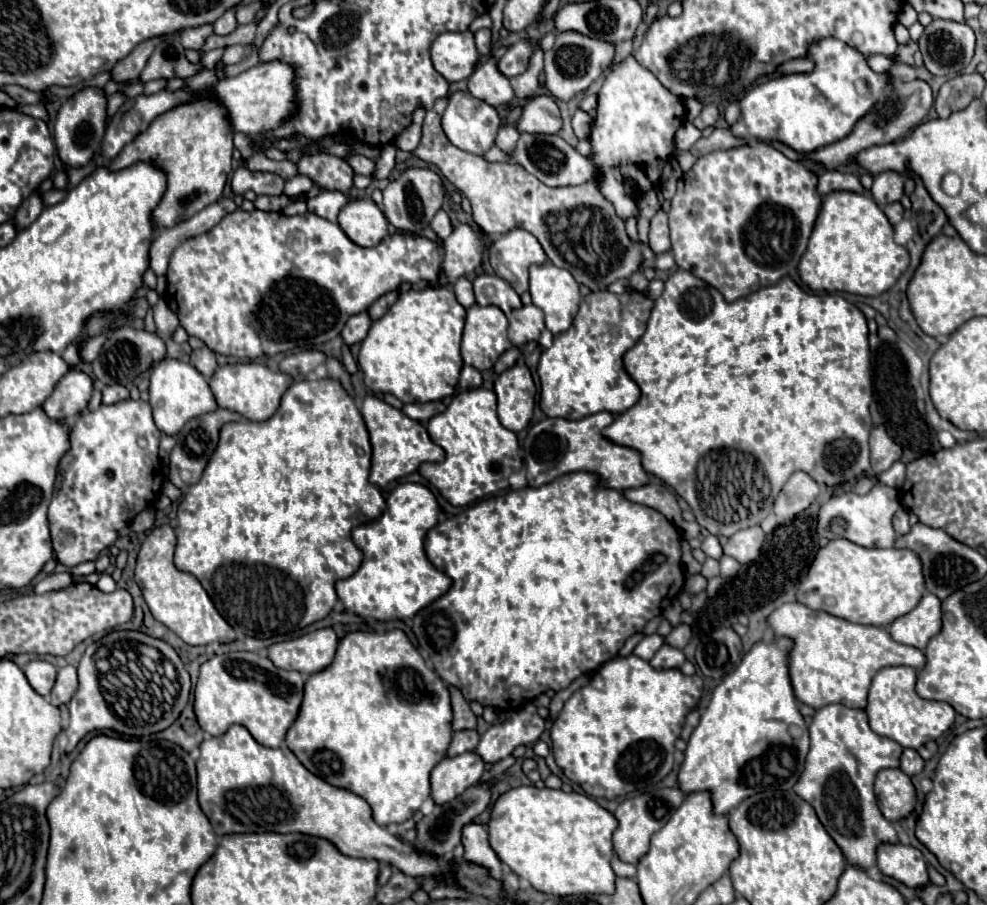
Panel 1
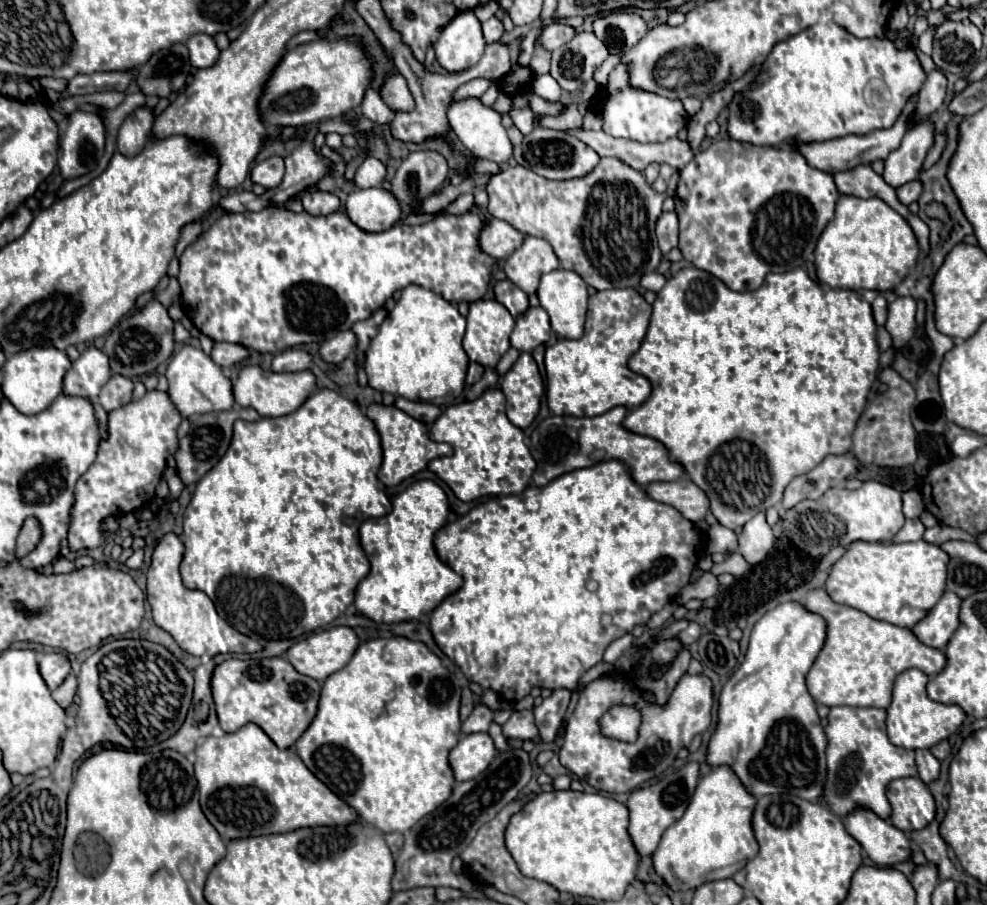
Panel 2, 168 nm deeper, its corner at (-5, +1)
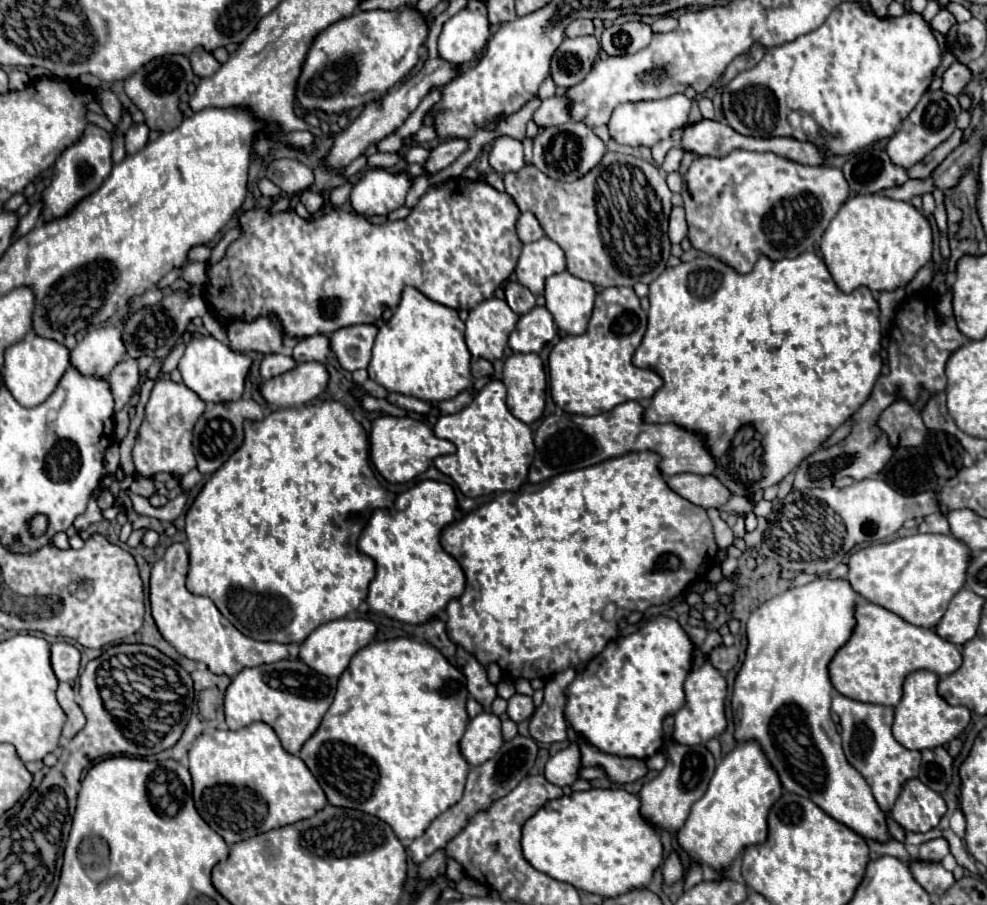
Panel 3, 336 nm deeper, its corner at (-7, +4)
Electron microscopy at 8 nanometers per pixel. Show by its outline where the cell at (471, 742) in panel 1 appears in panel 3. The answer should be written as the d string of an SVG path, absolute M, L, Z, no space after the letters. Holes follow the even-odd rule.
M470 654L468 660L466 660L466 664L464 664L464 668L462 668L462 672L464 672L464 676L466 676L468 692L470 692L480 704L484 704L484 706L488 708L498 694L496 694L496 686L488 682L486 668L476 660L474 654Z

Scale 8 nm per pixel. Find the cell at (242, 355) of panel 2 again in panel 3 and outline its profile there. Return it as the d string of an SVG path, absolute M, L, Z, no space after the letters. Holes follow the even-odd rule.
M258 316L252 322L228 322L228 344L232 350L248 350L268 356L282 352L282 340L284 328L276 316Z

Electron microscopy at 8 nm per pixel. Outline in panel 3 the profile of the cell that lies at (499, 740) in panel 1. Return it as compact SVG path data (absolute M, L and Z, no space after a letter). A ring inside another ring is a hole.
M514 694L510 700L508 700L508 716L514 720L514 722L522 722L522 720L528 720L532 714L534 714L534 704L532 704L532 698L526 696L526 694Z

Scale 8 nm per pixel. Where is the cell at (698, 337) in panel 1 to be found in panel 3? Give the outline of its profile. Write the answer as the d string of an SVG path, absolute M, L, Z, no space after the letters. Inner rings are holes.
M802 252L802 254L796 256L796 258L782 258L782 260L770 260L768 256L762 256L762 258L756 262L754 270L748 272L748 274L738 274L734 268L730 268L726 262L722 262L722 260L714 258L714 256L698 256L698 258L694 258L692 262L682 262L682 264L678 264L678 266L666 268L666 270L650 284L650 294L648 294L648 298L650 298L648 330L646 330L646 334L644 334L644 338L642 338L642 344L640 344L638 350L634 352L632 362L634 362L634 366L638 366L638 368L650 368L650 370L658 372L658 374L662 376L662 380L664 380L664 386L654 394L652 404L650 404L650 406L646 408L646 412L644 412L644 420L646 420L646 422L656 422L656 424L674 422L674 424L678 424L678 426L682 426L682 428L696 430L696 432L700 432L702 436L706 436L706 444L708 444L712 456L716 458L716 472L714 472L714 476L720 478L720 480L728 486L728 490L732 490L732 494L744 494L744 496L748 496L748 494L754 494L756 490L764 490L764 488L768 488L768 486L772 486L772 484L784 480L786 474L790 474L808 454L816 452L816 450L820 448L820 444L822 444L840 424L844 424L844 422L868 400L868 396L870 396L870 392L872 392L872 388L874 388L874 382L876 382L876 378L878 378L878 374L880 374L880 368L882 368L882 358L880 358L882 332L880 332L880 320L878 320L878 314L880 314L878 302L872 298L872 292L870 292L868 288L864 288L864 286L860 286L856 292L850 292L850 294L842 292L842 290L834 284L832 276L830 276L830 272L828 272L828 268L826 268L826 264L824 264L824 260L822 260L816 252Z

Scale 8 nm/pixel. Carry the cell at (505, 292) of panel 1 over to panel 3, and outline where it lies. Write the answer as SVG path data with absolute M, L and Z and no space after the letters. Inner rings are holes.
M518 282L506 284L506 302L516 314L526 314L528 310L532 310L536 306L534 294L528 288L520 286Z

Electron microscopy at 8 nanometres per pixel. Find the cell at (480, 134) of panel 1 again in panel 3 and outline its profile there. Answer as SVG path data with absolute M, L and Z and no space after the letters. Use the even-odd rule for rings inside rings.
M500 136L490 150L490 166L498 174L508 174L508 172L518 172L526 166L524 162L524 148L520 140Z

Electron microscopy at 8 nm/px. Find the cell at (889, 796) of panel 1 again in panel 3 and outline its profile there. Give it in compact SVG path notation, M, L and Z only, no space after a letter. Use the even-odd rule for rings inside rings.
M914 778L904 784L890 814L904 830L928 832L938 826L940 818L946 814L946 802L940 794Z

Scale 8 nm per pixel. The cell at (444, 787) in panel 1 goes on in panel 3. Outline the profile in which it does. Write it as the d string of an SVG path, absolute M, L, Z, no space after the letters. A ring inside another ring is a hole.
M486 710L468 722L468 728L460 740L460 750L470 764L478 766L492 758L502 744L504 738L500 730L500 718Z

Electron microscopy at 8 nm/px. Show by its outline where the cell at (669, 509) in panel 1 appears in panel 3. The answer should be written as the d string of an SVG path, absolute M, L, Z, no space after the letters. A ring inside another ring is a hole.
M676 474L666 478L668 486L678 492L682 498L698 504L702 508L720 508L732 496L730 490L716 476L698 476L698 474Z

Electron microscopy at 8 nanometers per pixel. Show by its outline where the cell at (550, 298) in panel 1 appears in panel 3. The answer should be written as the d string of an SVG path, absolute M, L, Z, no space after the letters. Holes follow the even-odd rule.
M564 270L546 280L544 298L560 330L566 334L584 334L596 298L596 290L590 282Z

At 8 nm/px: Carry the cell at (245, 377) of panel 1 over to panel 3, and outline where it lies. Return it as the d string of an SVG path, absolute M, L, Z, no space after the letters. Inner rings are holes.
M302 362L296 368L270 378L260 386L268 404L292 408L310 402L326 390L328 370L322 362Z

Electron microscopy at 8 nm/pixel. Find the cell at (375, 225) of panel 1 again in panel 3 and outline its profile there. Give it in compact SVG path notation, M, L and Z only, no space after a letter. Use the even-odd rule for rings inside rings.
M368 168L352 188L352 208L364 216L386 216L404 204L412 182L412 176L404 172Z

